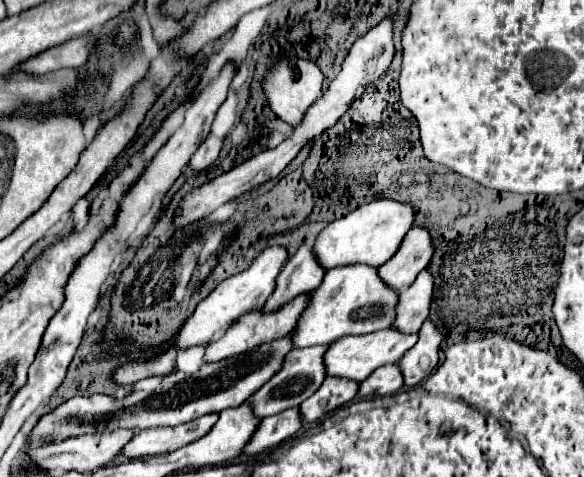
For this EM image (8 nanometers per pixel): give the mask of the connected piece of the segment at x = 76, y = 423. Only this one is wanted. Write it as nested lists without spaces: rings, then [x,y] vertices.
[[[284,337],[280,341],[260,345],[260,349],[254,349],[250,355],[246,353],[244,357],[218,361],[214,365],[202,365],[202,369],[194,375],[174,371],[166,375],[154,391],[134,389],[122,399],[112,395],[72,397],[70,401],[40,417],[40,421],[28,433],[26,443],[38,447],[38,443],[54,443],[64,441],[68,437],[80,437],[88,433],[102,433],[114,429],[142,431],[152,427],[174,427],[208,413],[220,413],[224,409],[240,407],[248,399],[248,393],[260,389],[260,385],[264,385],[264,381],[268,381],[268,377],[272,377],[272,373],[280,369],[284,355],[290,349],[292,345],[288,345],[288,337]]]

